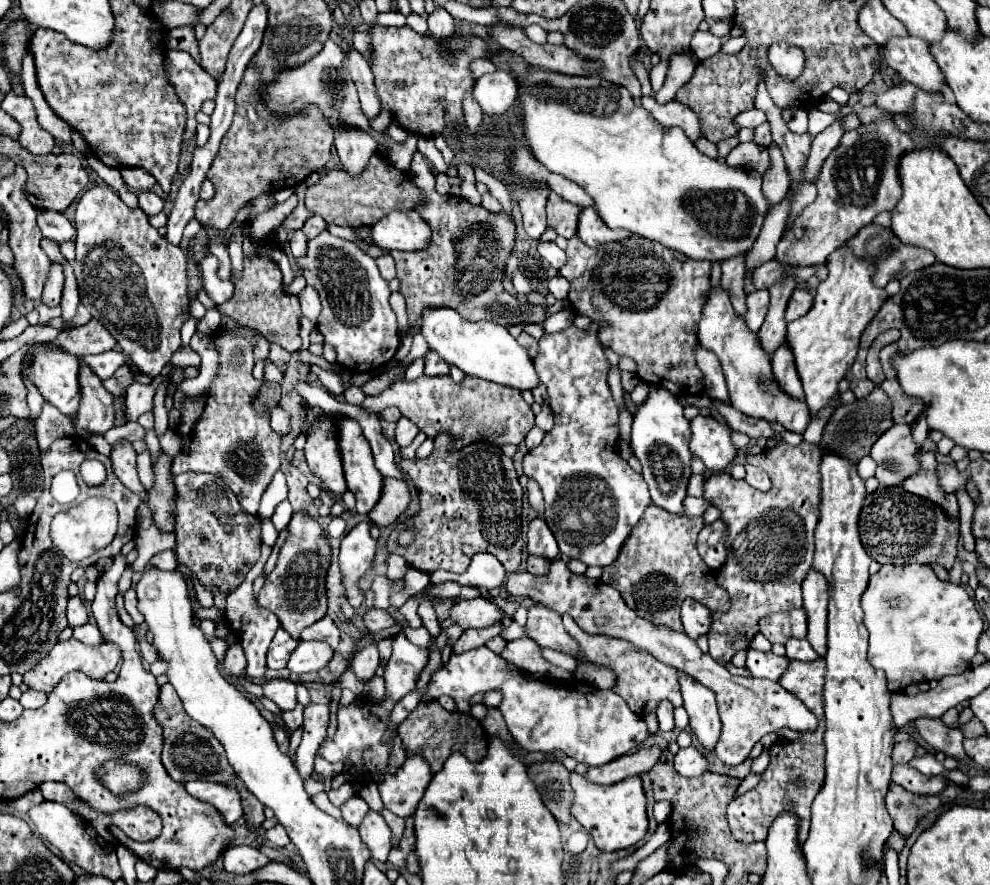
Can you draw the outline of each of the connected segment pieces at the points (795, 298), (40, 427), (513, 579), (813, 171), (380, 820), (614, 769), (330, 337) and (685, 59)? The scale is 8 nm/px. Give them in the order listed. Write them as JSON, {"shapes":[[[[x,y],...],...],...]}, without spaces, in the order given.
{"shapes":[[[[795,288],[793,296],[789,298],[787,310],[785,310],[785,320],[793,322],[799,316],[805,316],[809,312],[811,304],[813,304],[813,296],[807,290],[803,290],[803,288]]],[[[47,402],[43,406],[41,416],[33,424],[35,424],[35,432],[37,432],[41,452],[47,452],[49,446],[57,438],[65,438],[65,436],[69,436],[69,432],[75,430],[69,416],[61,414],[53,404],[47,404]]],[[[561,558],[551,562],[551,568],[545,576],[533,576],[529,572],[515,572],[507,576],[507,590],[515,596],[529,596],[535,602],[543,602],[557,610],[559,614],[569,614],[587,634],[605,634],[611,638],[621,638],[637,648],[649,652],[657,660],[683,670],[691,678],[699,680],[703,686],[711,688],[717,696],[719,716],[721,716],[721,738],[715,746],[715,752],[719,760],[727,764],[741,764],[751,748],[769,732],[781,732],[783,728],[797,730],[797,732],[815,732],[819,726],[817,716],[801,702],[797,696],[789,694],[785,688],[781,688],[779,682],[763,680],[763,678],[743,678],[733,676],[729,670],[713,660],[709,654],[701,652],[697,642],[685,632],[673,632],[665,626],[655,626],[653,622],[637,616],[633,608],[621,600],[621,594],[601,580],[587,580],[585,576],[571,574]]],[[[843,118],[835,120],[831,126],[827,126],[821,134],[815,136],[815,140],[811,142],[811,152],[809,152],[809,162],[805,166],[805,178],[809,182],[813,182],[813,178],[817,176],[823,160],[829,156],[829,152],[839,144],[841,136],[845,134],[843,128]]],[[[369,812],[359,826],[361,840],[367,844],[371,858],[379,862],[387,862],[387,854],[391,850],[391,828],[379,812]]],[[[645,746],[639,752],[625,754],[625,756],[619,756],[617,760],[611,760],[609,764],[591,768],[585,776],[597,784],[615,784],[629,776],[649,772],[657,764],[661,754],[663,754],[661,746]]],[[[327,230],[307,242],[307,254],[295,258],[309,286],[319,292],[323,310],[317,320],[325,342],[337,352],[337,362],[347,372],[371,372],[393,360],[399,348],[397,320],[389,304],[389,286],[381,278],[375,258],[355,242],[335,238]]],[[[675,54],[669,60],[669,76],[663,84],[663,88],[655,94],[657,102],[669,102],[676,97],[678,88],[682,87],[685,82],[689,82],[689,78],[693,76],[693,70],[697,66],[695,56],[689,54]]]]}

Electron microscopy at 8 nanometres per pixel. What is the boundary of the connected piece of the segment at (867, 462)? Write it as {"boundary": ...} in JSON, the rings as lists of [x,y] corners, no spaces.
{"boundary":[[[863,456],[863,458],[859,460],[859,464],[857,464],[857,470],[859,470],[859,476],[861,476],[863,480],[871,478],[871,476],[875,474],[875,462],[873,462],[873,458],[871,458],[871,456]]]}

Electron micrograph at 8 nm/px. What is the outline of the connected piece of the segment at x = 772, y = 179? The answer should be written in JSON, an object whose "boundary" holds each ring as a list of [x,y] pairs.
{"boundary":[[[771,142],[767,146],[767,152],[771,156],[771,166],[763,174],[763,196],[767,198],[769,208],[773,208],[787,196],[787,192],[789,192],[789,176],[787,176],[787,170],[785,170],[781,148],[775,142]]]}

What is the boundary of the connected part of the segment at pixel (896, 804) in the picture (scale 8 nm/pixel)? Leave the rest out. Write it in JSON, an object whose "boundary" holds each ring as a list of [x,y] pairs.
{"boundary":[[[949,782],[947,788],[935,796],[911,794],[905,788],[901,788],[899,784],[891,784],[885,802],[887,802],[887,810],[891,814],[891,820],[895,824],[895,830],[903,838],[907,838],[913,832],[913,828],[921,816],[925,816],[929,810],[939,808],[945,802],[953,802],[957,798],[957,792],[959,792],[959,786],[955,786],[953,782]]]}

